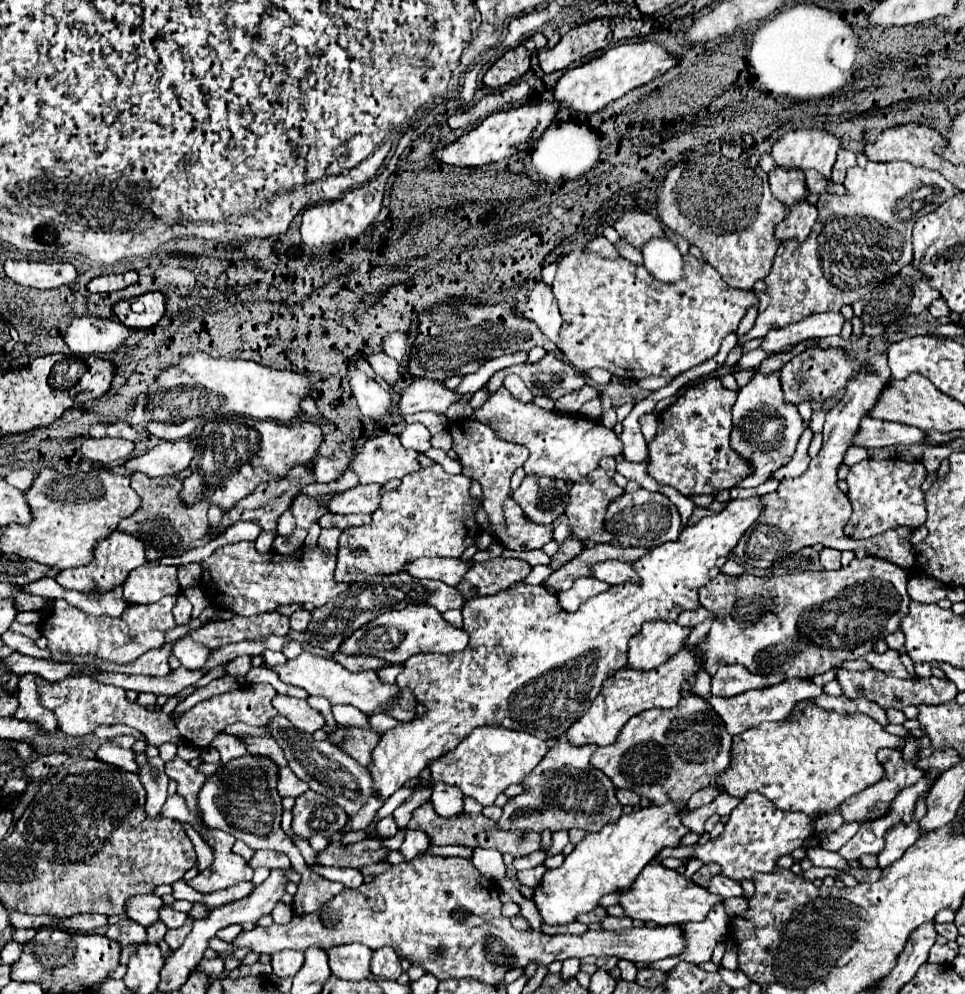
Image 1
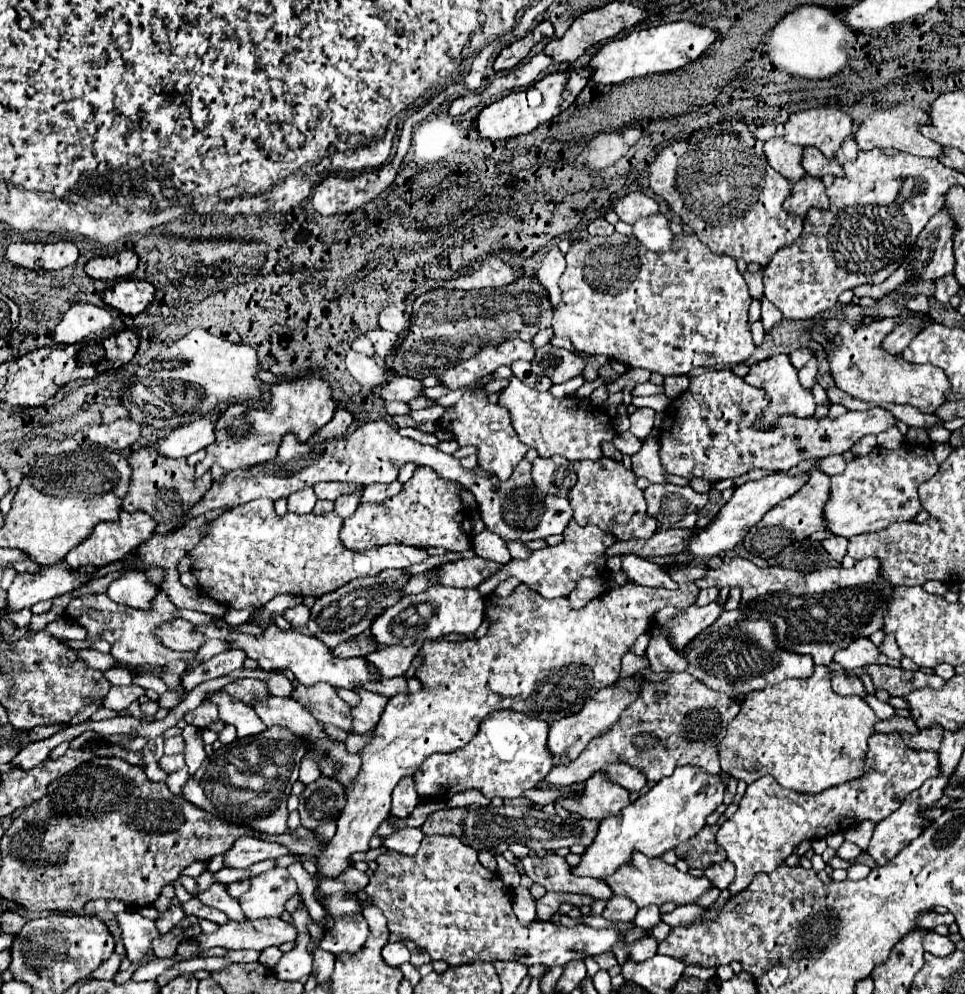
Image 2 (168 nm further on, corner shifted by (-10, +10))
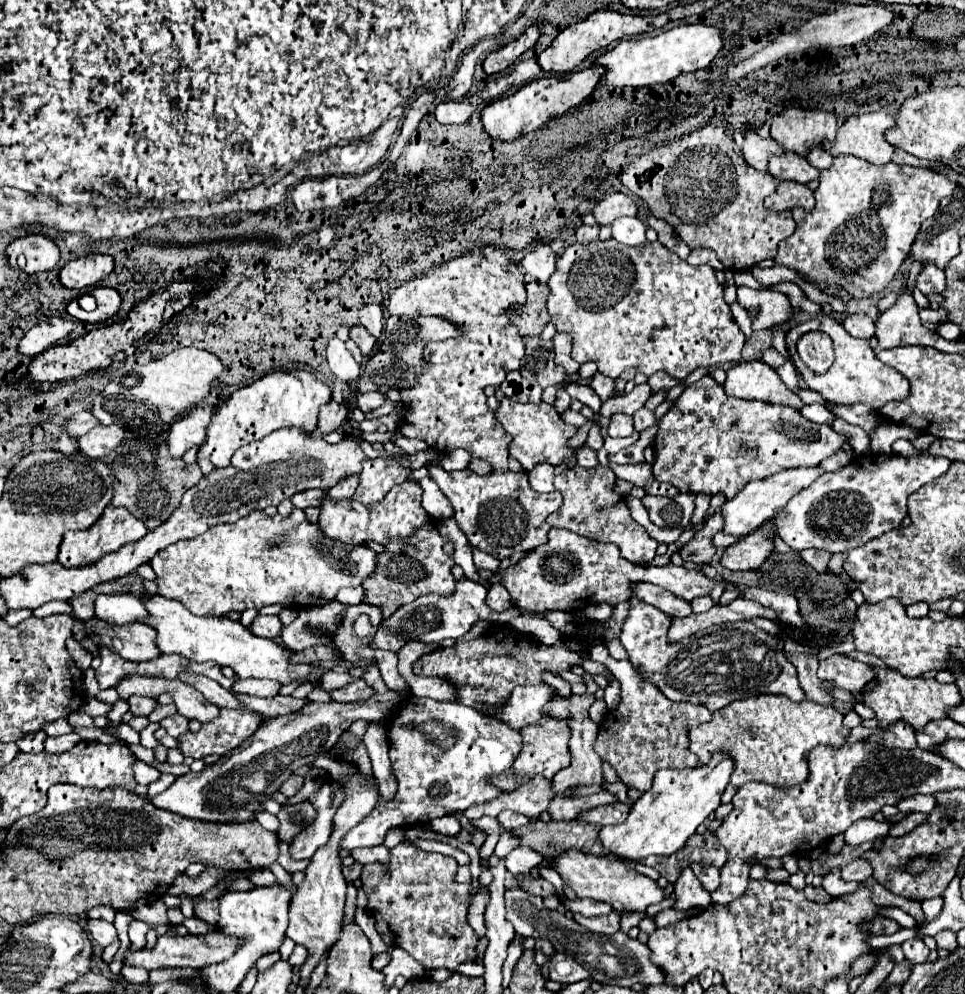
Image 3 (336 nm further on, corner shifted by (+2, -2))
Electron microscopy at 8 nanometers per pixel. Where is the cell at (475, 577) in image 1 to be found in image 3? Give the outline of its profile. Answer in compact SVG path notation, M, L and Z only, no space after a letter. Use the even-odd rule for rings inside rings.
M430 517L430 523L418 529L410 541L390 541L390 545L384 545L384 553L378 553L378 569L366 577L362 583L364 587L364 603L376 605L382 609L382 621L374 635L374 639L368 643L372 649L384 649L384 651L398 651L406 641L398 637L398 633L386 631L382 625L384 621L398 611L402 605L428 595L450 595L454 591L454 577L452 577L452 565L454 565L454 543L450 543L446 537L438 533L438 519Z

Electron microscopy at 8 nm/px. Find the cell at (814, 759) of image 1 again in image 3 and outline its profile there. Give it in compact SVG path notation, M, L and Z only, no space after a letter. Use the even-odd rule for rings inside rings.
M758 695L732 701L718 713L712 713L712 721L688 729L688 749L700 759L700 763L710 761L714 751L732 755L736 761L732 785L736 787L748 781L792 787L806 781L806 757L812 747L840 747L846 743L846 735L848 729L842 725L842 715L832 705L818 705L808 699L794 703L784 695Z

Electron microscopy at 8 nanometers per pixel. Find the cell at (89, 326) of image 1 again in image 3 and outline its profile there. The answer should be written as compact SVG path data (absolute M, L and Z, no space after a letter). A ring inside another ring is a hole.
M52 317L46 323L40 323L36 327L32 327L30 331L26 331L26 335L20 339L18 343L18 351L24 355L38 355L42 351L46 351L52 345L58 345L60 339L64 339L76 325L68 319L58 319Z

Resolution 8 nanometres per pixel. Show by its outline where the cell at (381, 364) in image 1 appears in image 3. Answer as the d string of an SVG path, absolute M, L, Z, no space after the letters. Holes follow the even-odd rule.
M354 325L350 329L350 339L360 347L360 351L364 353L364 357L368 357L376 345L376 339L362 327L362 325Z

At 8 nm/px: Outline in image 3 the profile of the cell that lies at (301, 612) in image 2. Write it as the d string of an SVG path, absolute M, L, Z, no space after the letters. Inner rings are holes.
M258 615L250 625L250 631L256 637L266 637L266 639L276 639L280 629L282 629L282 623L276 615Z

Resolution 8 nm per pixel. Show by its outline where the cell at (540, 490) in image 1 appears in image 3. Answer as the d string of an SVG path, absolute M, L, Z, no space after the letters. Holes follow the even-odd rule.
M536 465L532 471L528 471L528 479L530 479L530 487L534 491L540 491L540 493L548 493L548 491L554 491L554 467L552 465Z

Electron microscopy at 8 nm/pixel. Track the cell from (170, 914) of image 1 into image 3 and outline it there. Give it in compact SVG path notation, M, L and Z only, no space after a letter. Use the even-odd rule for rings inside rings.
M196 917L184 919L184 927L188 929L190 935L206 935L206 933L212 931L212 925L208 925L208 923L204 923L204 921L196 919Z

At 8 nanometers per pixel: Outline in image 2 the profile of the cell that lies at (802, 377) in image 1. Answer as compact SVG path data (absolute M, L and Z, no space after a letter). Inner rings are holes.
M802 347L802 349L796 349L790 353L790 363L796 367L796 369L802 369L810 359L816 359L816 353L808 347Z

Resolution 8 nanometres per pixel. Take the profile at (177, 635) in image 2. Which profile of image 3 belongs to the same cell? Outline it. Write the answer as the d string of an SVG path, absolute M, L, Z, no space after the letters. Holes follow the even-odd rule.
M94 617L86 623L86 633L96 645L108 647L128 661L150 661L154 657L160 657L160 651L156 647L156 631L140 621L134 625L114 627Z

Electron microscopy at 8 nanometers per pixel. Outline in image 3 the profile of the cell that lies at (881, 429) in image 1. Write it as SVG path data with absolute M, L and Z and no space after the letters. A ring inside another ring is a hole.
M704 375L700 381L688 385L686 391L672 403L668 413L662 417L660 429L654 439L656 461L652 465L652 471L656 481L670 483L680 493L722 493L726 499L732 499L744 489L746 483L754 479L764 479L792 467L820 465L820 461L834 455L844 441L844 435L838 435L830 427L806 421L806 417L802 417L802 413L796 409L772 405L766 401L728 397L722 385L718 385L710 375Z

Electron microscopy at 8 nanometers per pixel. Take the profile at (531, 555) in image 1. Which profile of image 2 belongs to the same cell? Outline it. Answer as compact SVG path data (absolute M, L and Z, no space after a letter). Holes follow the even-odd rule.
M520 541L508 543L508 549L510 549L510 555L514 559L526 559L526 557L530 557L530 549L524 543L520 543Z

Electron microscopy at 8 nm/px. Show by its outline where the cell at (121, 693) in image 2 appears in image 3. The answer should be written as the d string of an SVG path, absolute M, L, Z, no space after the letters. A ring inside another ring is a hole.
M88 697L88 699L84 701L82 709L84 709L90 717L96 717L96 715L106 715L106 713L112 709L112 705L106 705L106 703L102 703L102 701L94 699L94 697Z

